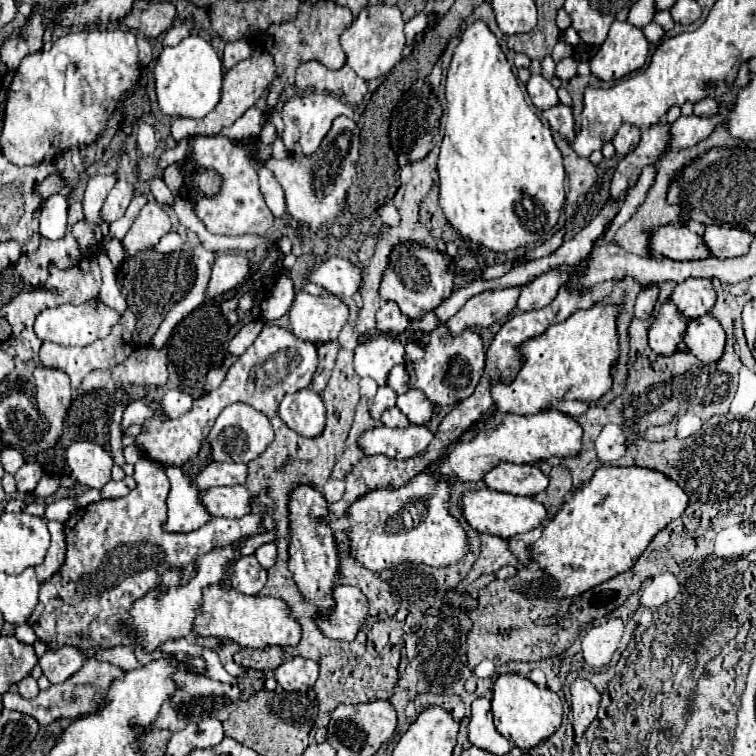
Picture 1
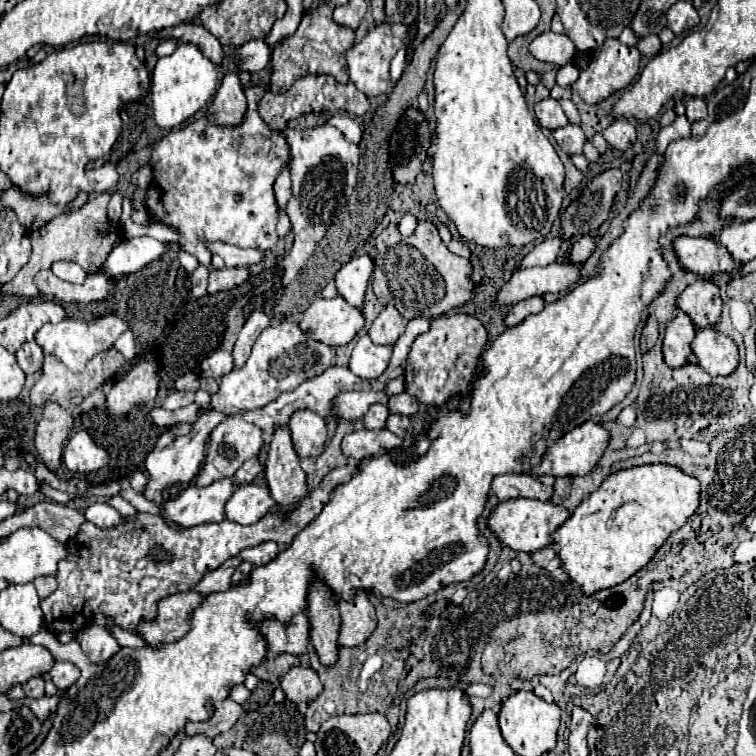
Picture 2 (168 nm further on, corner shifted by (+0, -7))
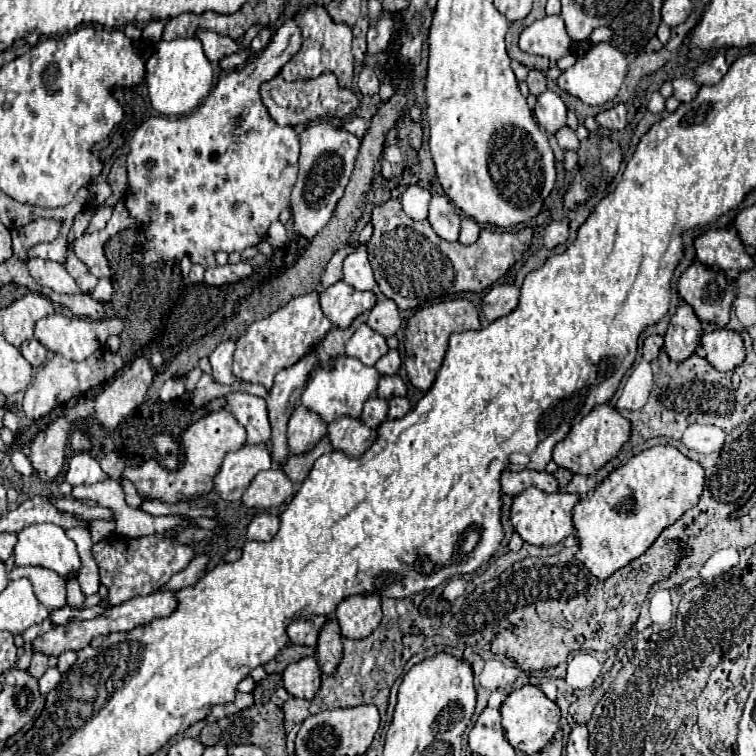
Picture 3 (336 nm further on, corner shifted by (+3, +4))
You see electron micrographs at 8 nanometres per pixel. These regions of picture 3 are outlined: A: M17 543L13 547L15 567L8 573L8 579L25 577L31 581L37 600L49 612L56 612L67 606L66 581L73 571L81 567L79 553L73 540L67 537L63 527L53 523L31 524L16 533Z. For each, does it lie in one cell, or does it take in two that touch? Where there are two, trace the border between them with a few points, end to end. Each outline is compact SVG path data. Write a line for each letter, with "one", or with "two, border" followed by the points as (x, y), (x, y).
A: two, border (15, 567), (24, 565), (46, 567), (58, 573), (66, 580)

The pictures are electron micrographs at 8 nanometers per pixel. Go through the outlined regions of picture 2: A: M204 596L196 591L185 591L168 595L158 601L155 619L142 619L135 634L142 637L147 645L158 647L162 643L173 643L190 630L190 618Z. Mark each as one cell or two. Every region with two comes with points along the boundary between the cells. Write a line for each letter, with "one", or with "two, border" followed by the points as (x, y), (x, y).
A: one

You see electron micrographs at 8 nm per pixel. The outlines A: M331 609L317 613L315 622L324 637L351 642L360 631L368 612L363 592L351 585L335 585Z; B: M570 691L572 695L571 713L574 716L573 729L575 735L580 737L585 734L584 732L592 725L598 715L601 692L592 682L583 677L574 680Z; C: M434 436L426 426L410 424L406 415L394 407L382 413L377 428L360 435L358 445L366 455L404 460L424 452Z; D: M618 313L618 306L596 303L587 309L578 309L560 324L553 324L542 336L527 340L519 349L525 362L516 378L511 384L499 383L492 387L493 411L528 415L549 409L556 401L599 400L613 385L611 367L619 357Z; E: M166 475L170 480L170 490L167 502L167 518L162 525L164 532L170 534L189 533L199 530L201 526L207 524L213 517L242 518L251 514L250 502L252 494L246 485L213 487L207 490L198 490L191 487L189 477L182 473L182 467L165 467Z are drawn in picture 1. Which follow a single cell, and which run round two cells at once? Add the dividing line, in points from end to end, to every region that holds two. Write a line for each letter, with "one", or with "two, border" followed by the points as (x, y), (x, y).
A: one
B: one
C: two, border (379, 424), (398, 428), (410, 425)
D: one
E: two, border (201, 491), (199, 494), (200, 503), (212, 517)

